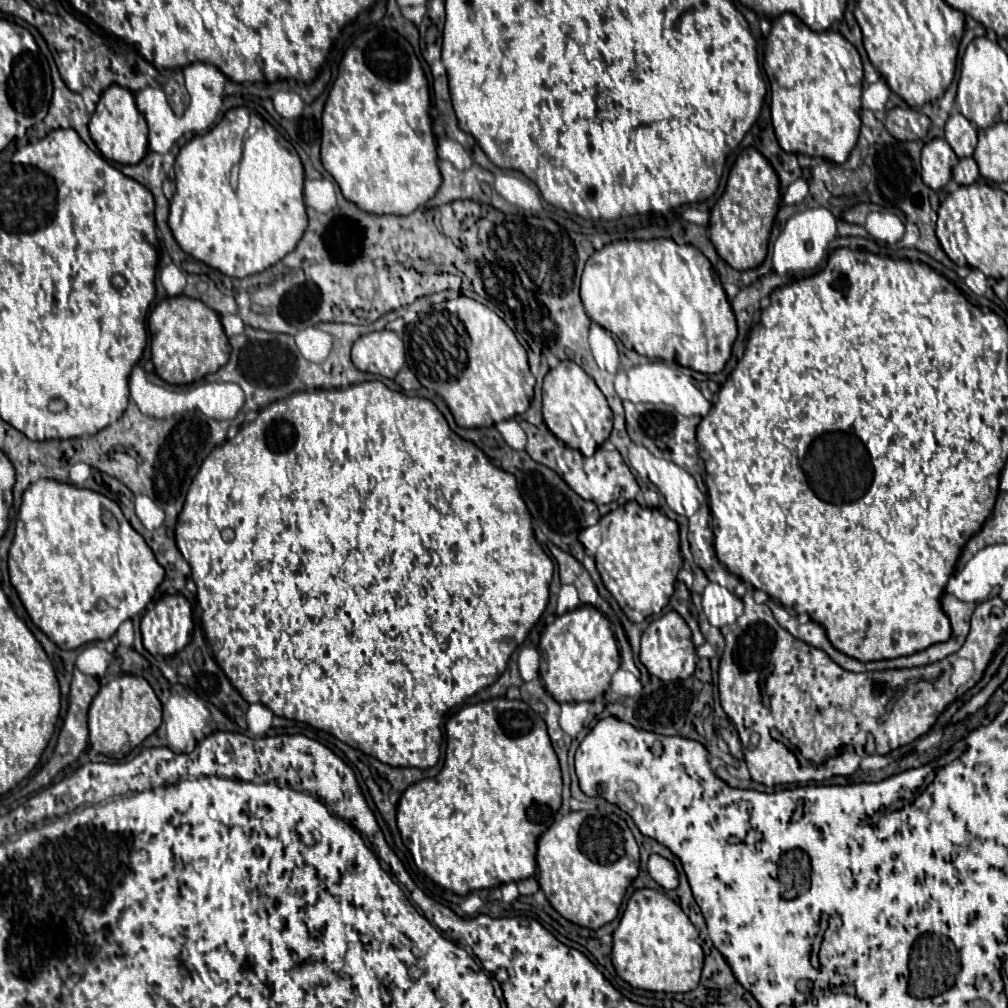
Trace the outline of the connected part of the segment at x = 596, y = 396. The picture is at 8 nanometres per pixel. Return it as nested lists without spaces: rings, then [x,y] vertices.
[[[563,360],[557,368],[549,370],[543,380],[543,420],[567,446],[579,450],[583,456],[593,456],[611,434],[613,414],[595,380],[581,366]]]

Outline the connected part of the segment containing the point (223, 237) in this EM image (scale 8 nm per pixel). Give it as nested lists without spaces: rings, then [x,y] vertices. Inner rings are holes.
[[[231,108],[209,132],[191,138],[175,158],[175,196],[171,200],[169,228],[183,252],[231,278],[245,278],[267,270],[295,250],[307,228],[303,202],[305,172],[297,150],[269,124],[245,138],[247,108]],[[239,164],[237,190],[231,188],[231,168]]]

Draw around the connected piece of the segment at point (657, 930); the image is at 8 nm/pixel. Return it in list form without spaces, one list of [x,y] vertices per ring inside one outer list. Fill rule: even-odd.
[[[653,888],[631,894],[619,926],[613,932],[613,966],[633,988],[653,992],[689,992],[697,988],[703,970],[703,948],[687,914],[677,902]]]

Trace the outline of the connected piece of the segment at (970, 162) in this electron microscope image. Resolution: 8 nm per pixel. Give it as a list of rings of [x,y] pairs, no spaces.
[[[973,157],[963,158],[953,169],[952,178],[960,185],[970,185],[979,180],[980,174]]]

